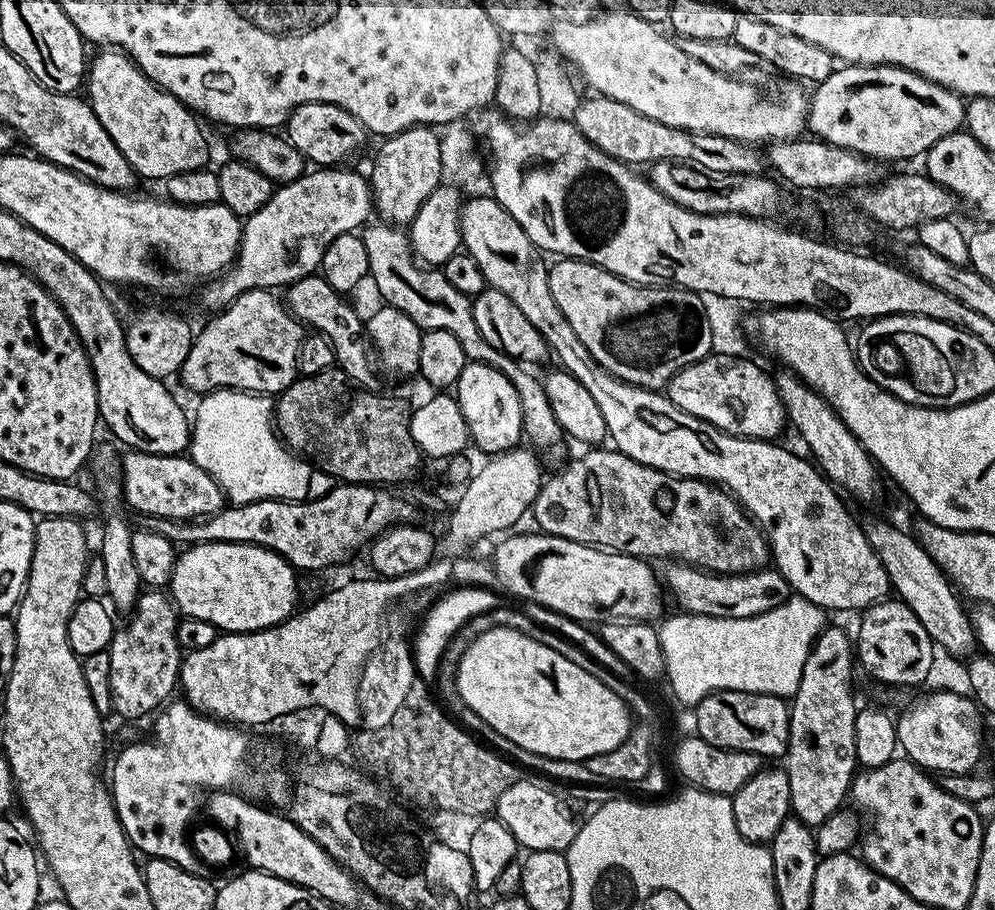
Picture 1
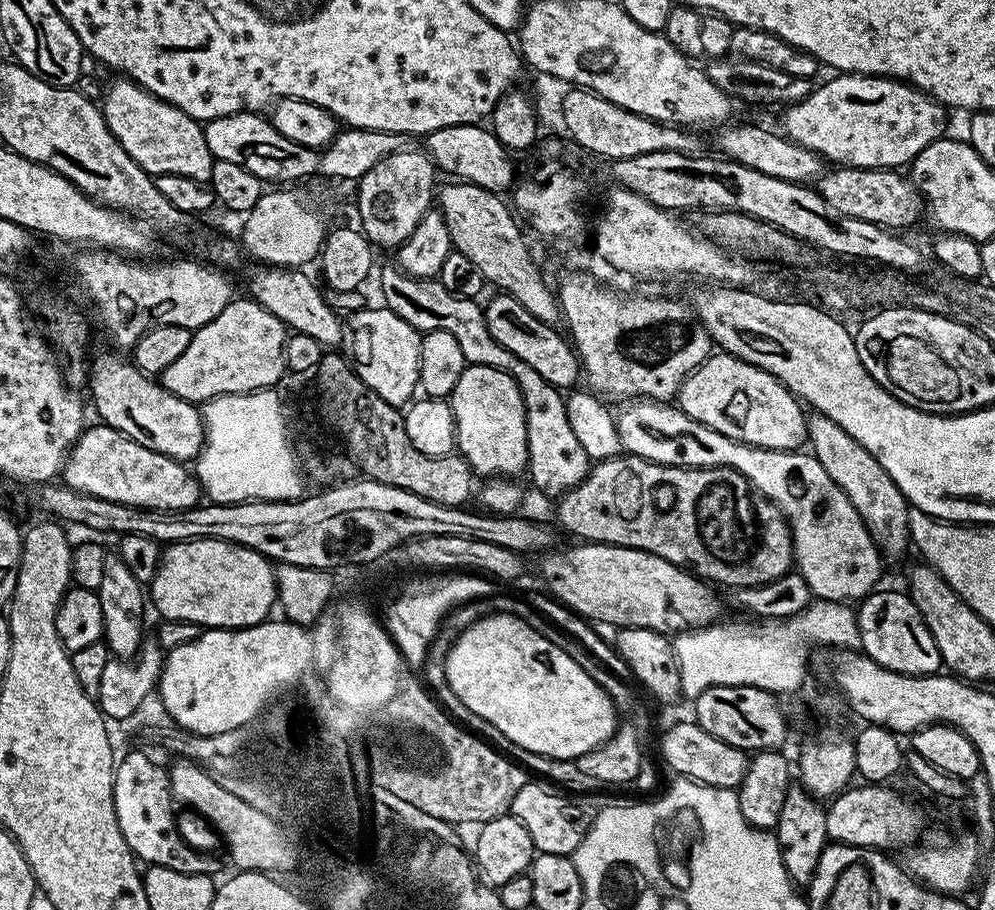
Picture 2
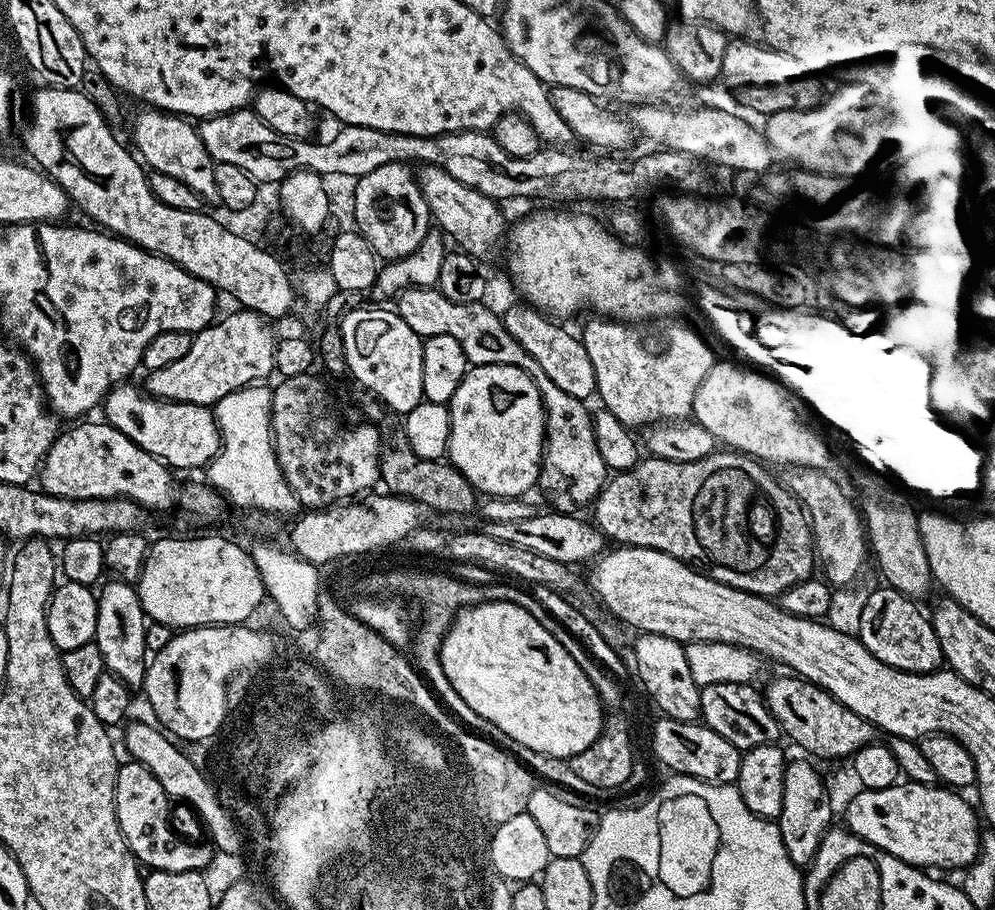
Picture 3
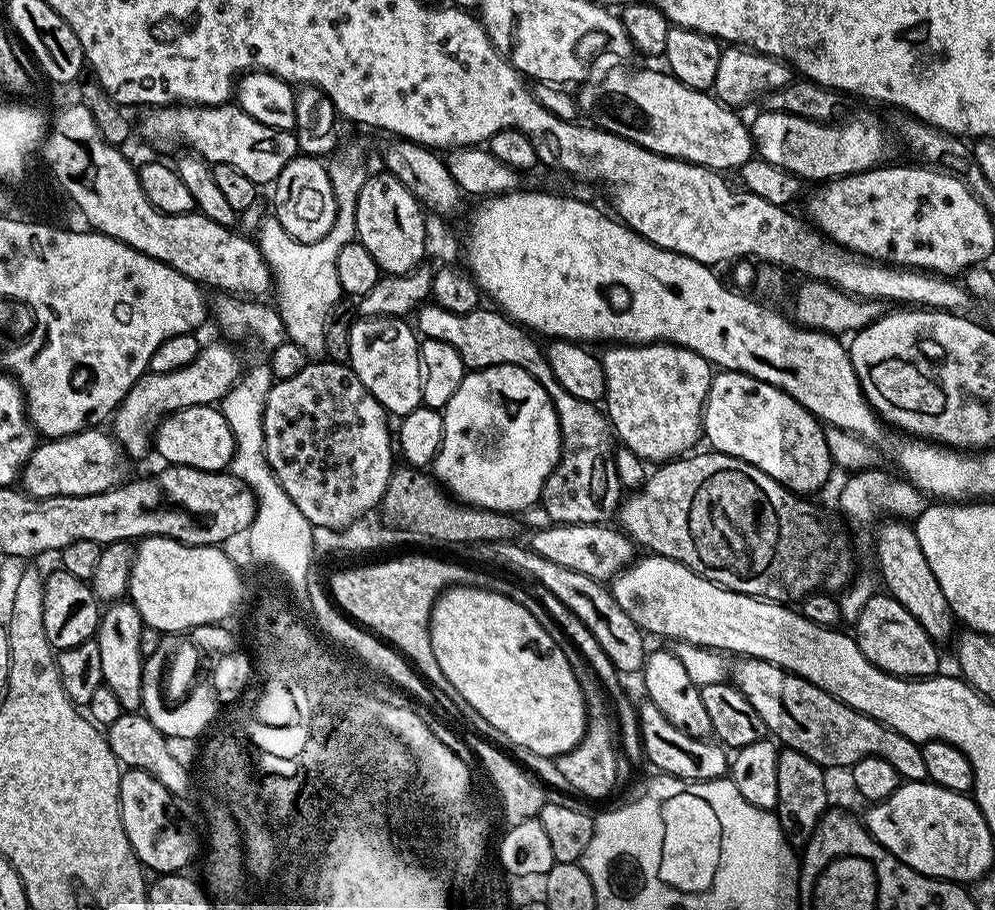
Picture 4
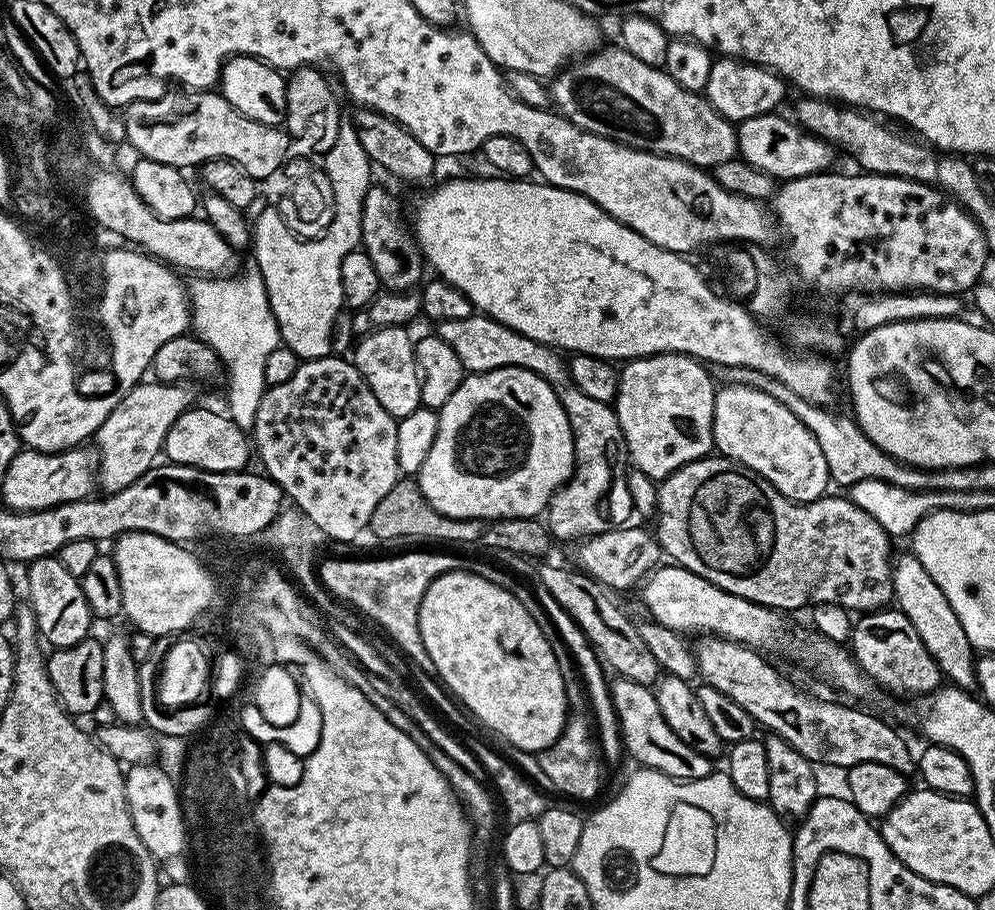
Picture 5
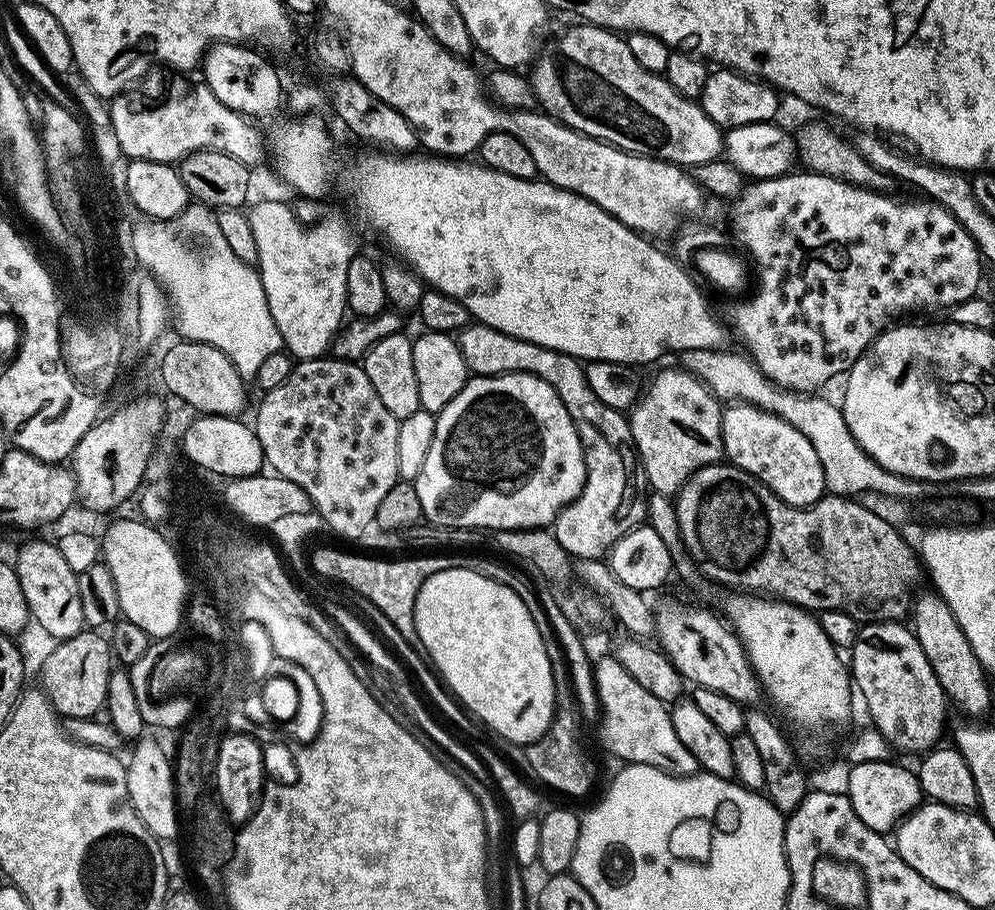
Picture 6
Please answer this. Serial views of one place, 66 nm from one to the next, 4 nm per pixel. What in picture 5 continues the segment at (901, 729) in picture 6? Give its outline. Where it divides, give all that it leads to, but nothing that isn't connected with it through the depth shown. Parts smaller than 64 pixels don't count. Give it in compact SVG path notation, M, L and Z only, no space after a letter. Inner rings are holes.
M889 606L878 612L861 615L852 625L850 651L856 665L872 681L877 689L897 692L900 696L919 698L941 687L940 667L930 658L930 650L922 646L922 638L910 626L910 618L895 607Z

